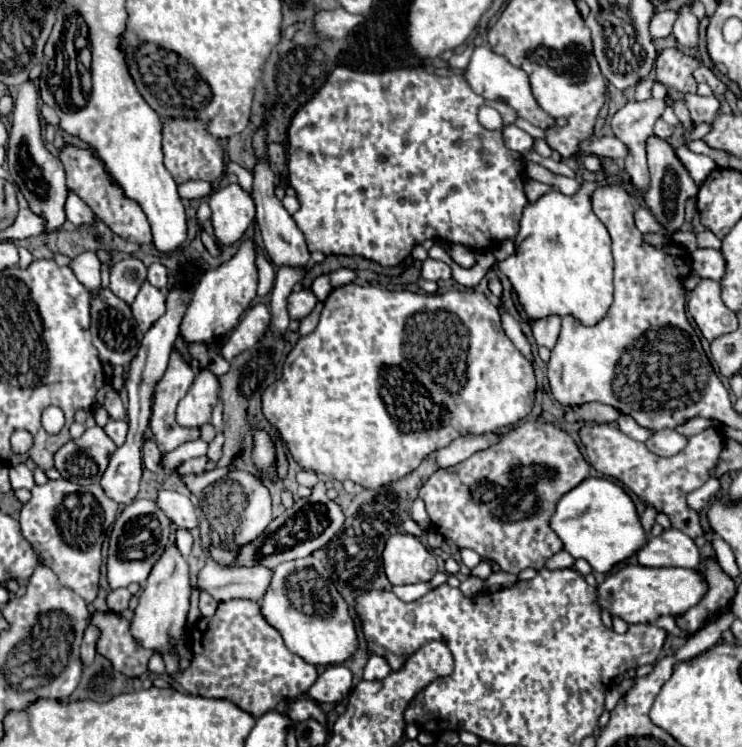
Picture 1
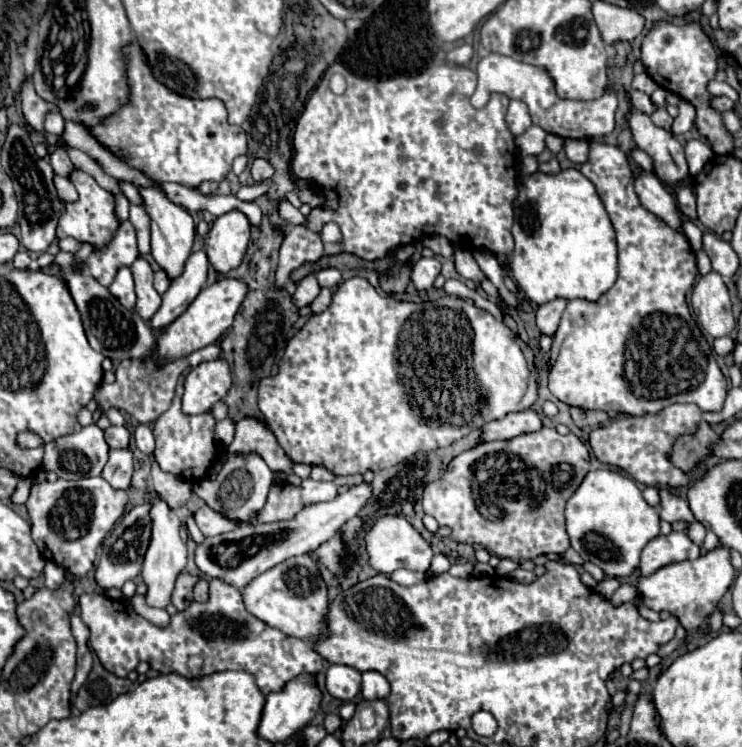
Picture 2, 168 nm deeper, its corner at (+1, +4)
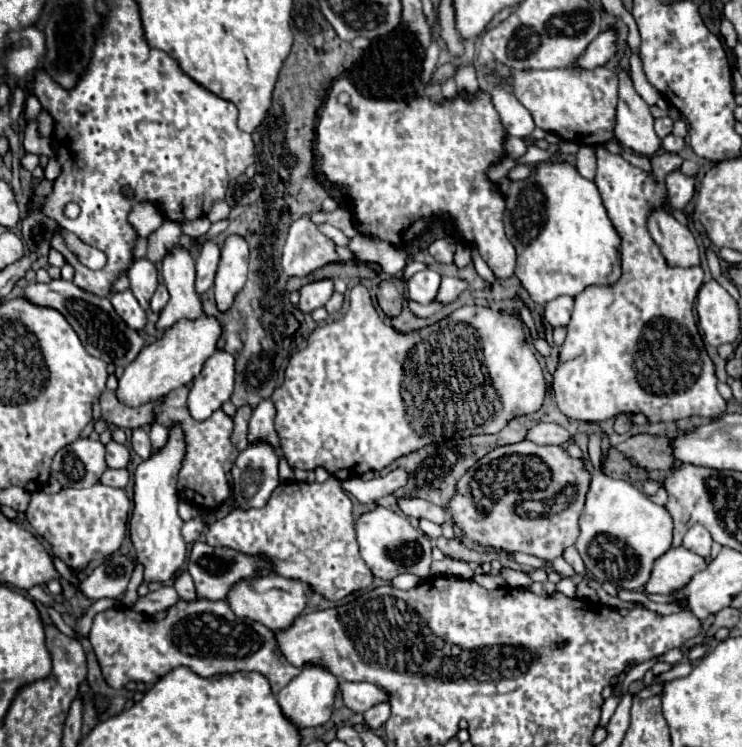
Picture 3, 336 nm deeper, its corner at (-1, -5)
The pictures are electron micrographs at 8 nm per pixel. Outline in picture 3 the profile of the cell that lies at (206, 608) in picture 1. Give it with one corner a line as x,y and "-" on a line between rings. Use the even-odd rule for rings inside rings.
186,570
178,572
178,576
174,578
174,590
178,592
178,596
182,600
190,602
190,600
196,598
196,594
194,594
194,582
192,582
192,578
190,578
190,574

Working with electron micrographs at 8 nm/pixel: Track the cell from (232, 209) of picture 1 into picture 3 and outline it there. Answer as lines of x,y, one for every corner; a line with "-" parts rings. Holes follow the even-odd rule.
230,236
222,246
222,258
214,280
214,298
220,312
228,312
234,296
244,288
248,274
248,244
240,236

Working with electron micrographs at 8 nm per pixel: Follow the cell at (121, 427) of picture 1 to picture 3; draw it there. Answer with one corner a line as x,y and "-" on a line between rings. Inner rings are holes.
110,440
106,444
106,462
110,468
126,468
128,466
128,448

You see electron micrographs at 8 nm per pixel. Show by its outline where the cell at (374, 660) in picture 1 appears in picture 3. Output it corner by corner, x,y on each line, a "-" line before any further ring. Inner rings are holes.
384,702
384,704
378,704
376,708
366,710
366,712
364,712
364,722
366,722
366,726
368,726
370,730
376,730
376,728
380,728
380,726
386,724
388,716
390,716
390,704

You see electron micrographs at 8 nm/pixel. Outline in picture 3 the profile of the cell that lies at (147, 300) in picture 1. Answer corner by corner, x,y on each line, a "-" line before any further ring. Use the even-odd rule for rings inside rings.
140,258
134,262
134,266
128,270
130,278
130,290
136,296
138,304
148,312
150,310
150,298
158,286
158,270
156,264
148,258

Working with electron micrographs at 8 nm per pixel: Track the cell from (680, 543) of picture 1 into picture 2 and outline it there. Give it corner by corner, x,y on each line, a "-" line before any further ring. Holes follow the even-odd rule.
672,531
668,535
658,535
652,541
648,541
640,557
640,571
648,575
668,563
696,557
700,557
700,547
692,543
686,533

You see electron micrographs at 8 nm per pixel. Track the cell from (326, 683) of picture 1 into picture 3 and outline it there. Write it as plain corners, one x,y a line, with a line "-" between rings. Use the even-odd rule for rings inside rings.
340,682
340,692
344,696
344,704
354,712
366,712
380,702
388,702
388,694
368,682

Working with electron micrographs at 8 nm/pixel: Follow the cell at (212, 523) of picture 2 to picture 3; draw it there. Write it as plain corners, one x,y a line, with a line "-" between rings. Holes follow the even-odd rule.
334,476
322,484
282,482
266,506
232,510
228,516
216,520
206,532
206,542
248,556
262,556
270,562
270,572
290,580
302,580
312,592
332,602
374,582
374,574
362,562
354,538
352,502

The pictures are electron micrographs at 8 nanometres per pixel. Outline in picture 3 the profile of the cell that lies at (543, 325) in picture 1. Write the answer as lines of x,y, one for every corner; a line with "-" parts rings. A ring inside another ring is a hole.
558,296
546,304
546,314
544,318
556,328
556,326
566,326
570,322
570,314
574,308
574,298
572,296

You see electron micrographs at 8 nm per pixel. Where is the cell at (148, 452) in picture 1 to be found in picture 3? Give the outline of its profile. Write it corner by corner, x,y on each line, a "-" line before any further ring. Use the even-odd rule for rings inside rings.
134,428
130,442
132,442
134,452
136,452
142,460
150,458
150,454
152,454
152,444
150,444
150,438
148,438
148,432
146,432
146,430

